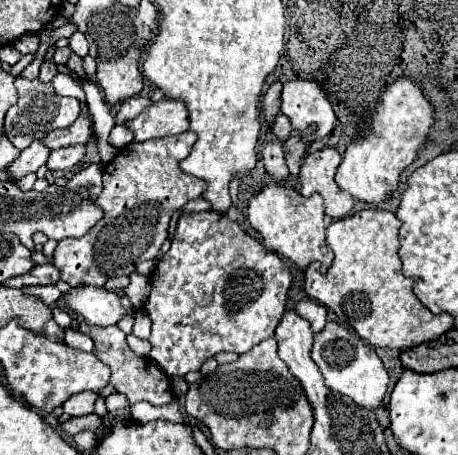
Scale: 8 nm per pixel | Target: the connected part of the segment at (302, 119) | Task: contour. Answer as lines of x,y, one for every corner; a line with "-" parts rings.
286,82
282,90
280,112
290,118
292,128
300,132
300,138
306,144
322,140
332,132
334,126
334,108
318,82

